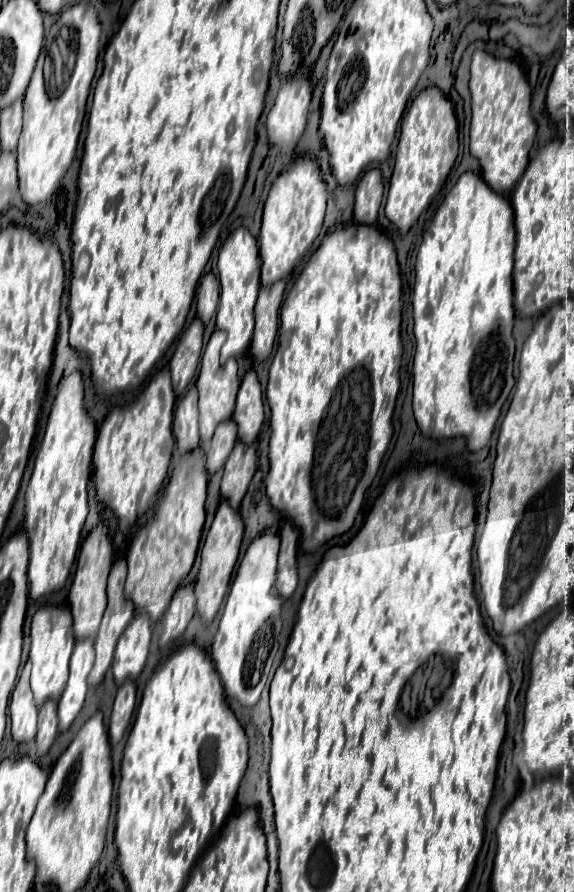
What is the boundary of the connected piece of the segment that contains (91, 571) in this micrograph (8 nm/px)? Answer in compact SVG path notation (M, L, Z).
M99 524L97 528L93 528L89 532L87 540L81 546L77 570L73 576L71 590L69 590L69 604L71 604L71 614L73 614L73 632L79 640L97 636L97 628L101 624L101 616L103 616L105 604L107 604L105 586L107 586L109 568L111 568L111 552L113 550L111 550L111 542L107 536L107 524Z

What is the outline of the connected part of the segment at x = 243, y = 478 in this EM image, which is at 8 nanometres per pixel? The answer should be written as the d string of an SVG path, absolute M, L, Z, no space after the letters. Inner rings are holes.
M237 442L225 464L221 480L221 498L229 500L233 510L239 510L255 470L257 470L257 448Z

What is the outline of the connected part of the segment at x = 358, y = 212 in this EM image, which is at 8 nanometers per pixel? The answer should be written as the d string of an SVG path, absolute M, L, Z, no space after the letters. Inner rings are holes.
M369 170L357 184L355 192L355 224L371 226L377 222L379 206L383 200L383 182L379 170Z

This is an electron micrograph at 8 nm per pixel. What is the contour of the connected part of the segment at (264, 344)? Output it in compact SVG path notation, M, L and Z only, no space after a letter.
M275 282L269 288L261 288L255 306L255 334L251 342L251 354L265 362L273 350L277 330L279 330L279 310L283 302L285 282Z

